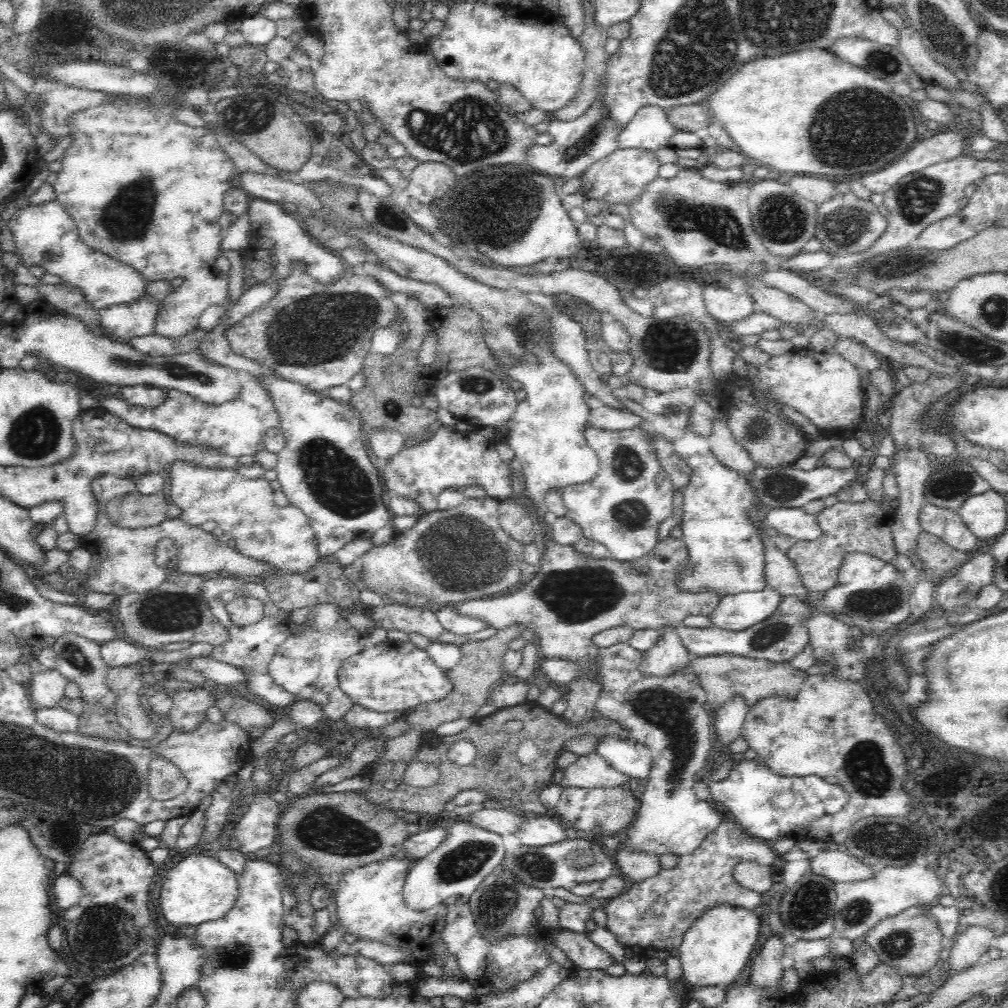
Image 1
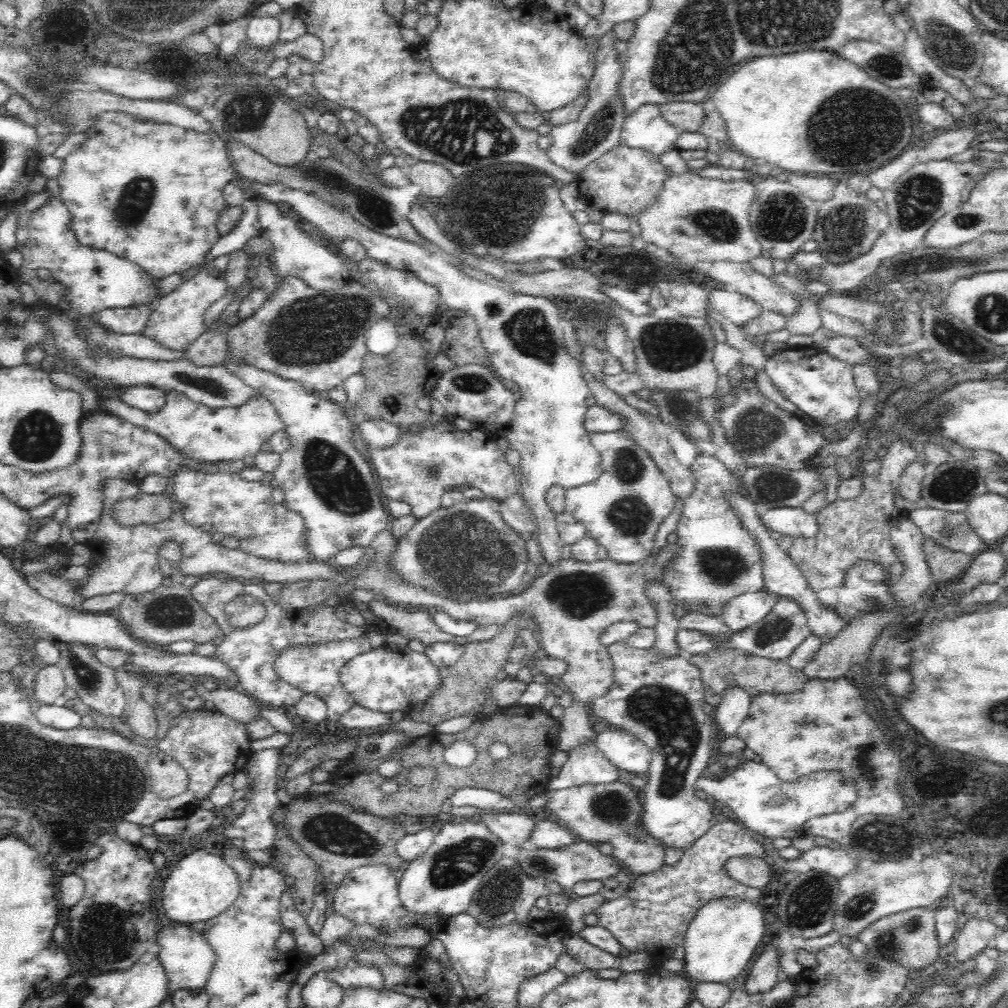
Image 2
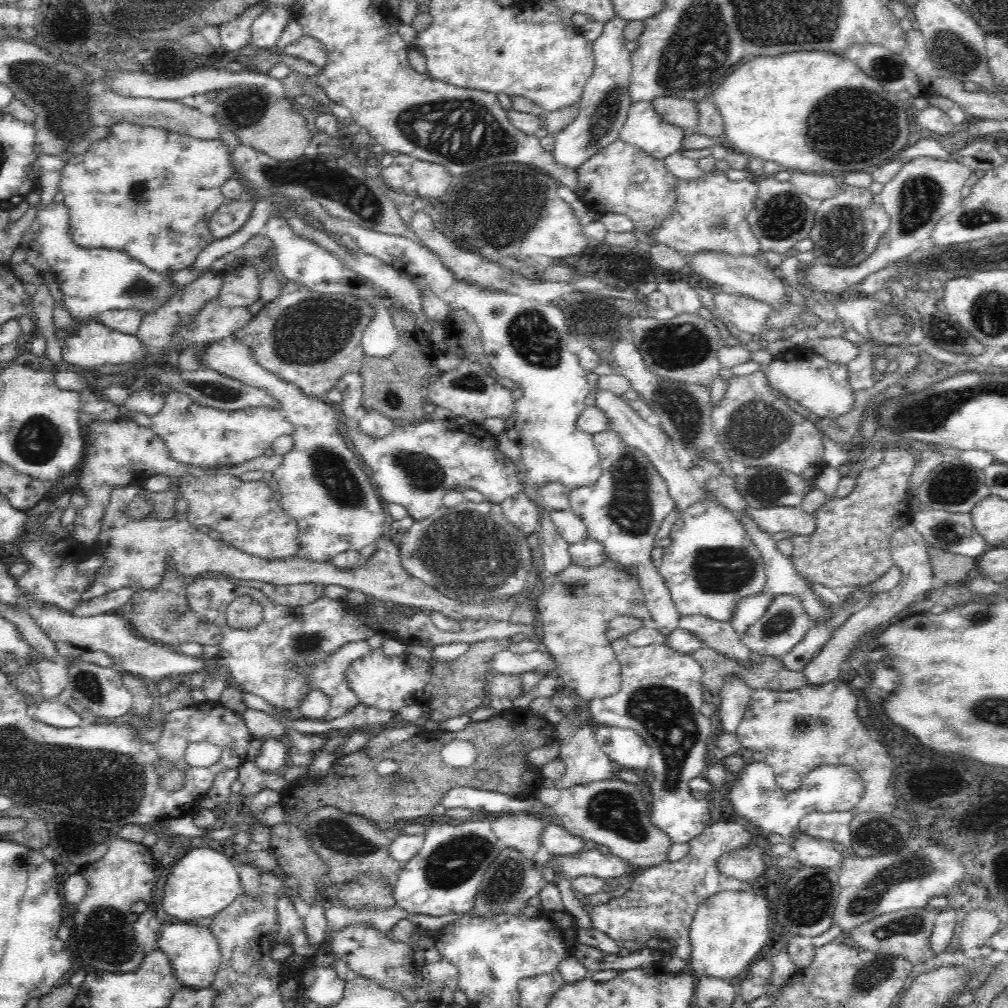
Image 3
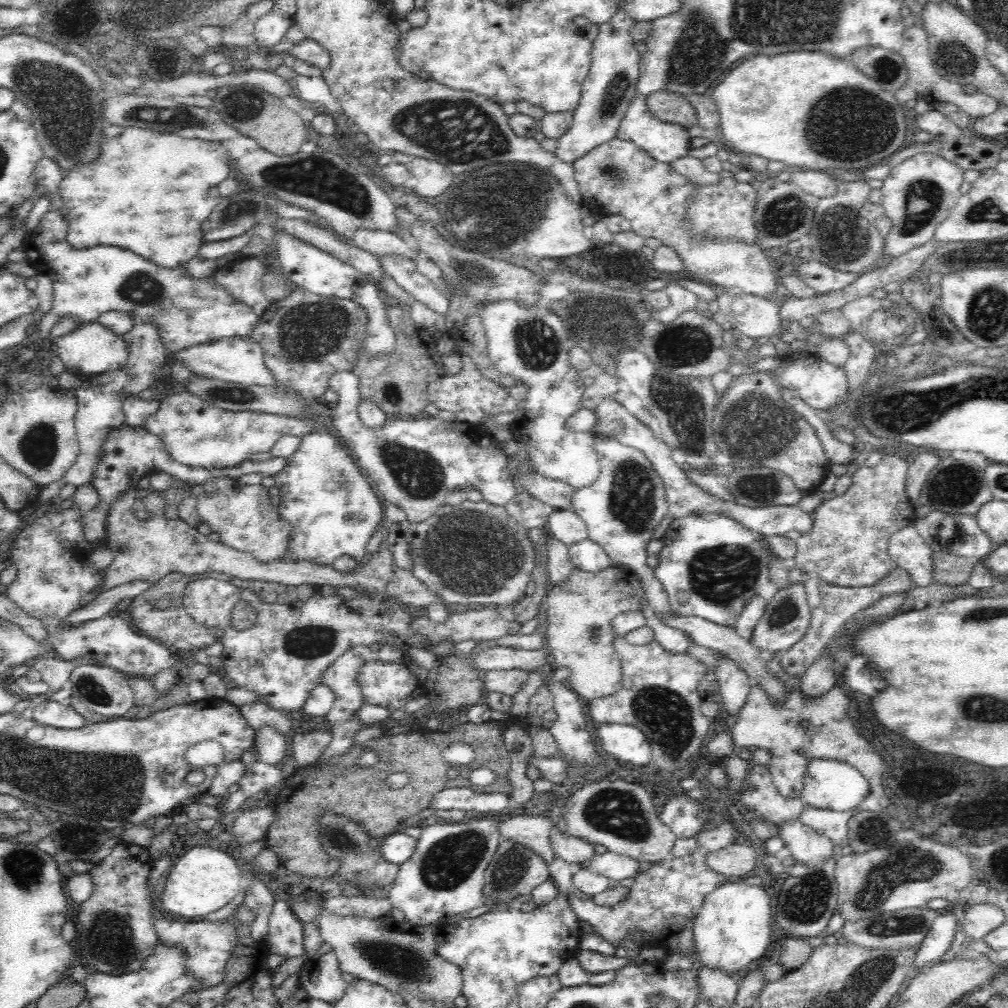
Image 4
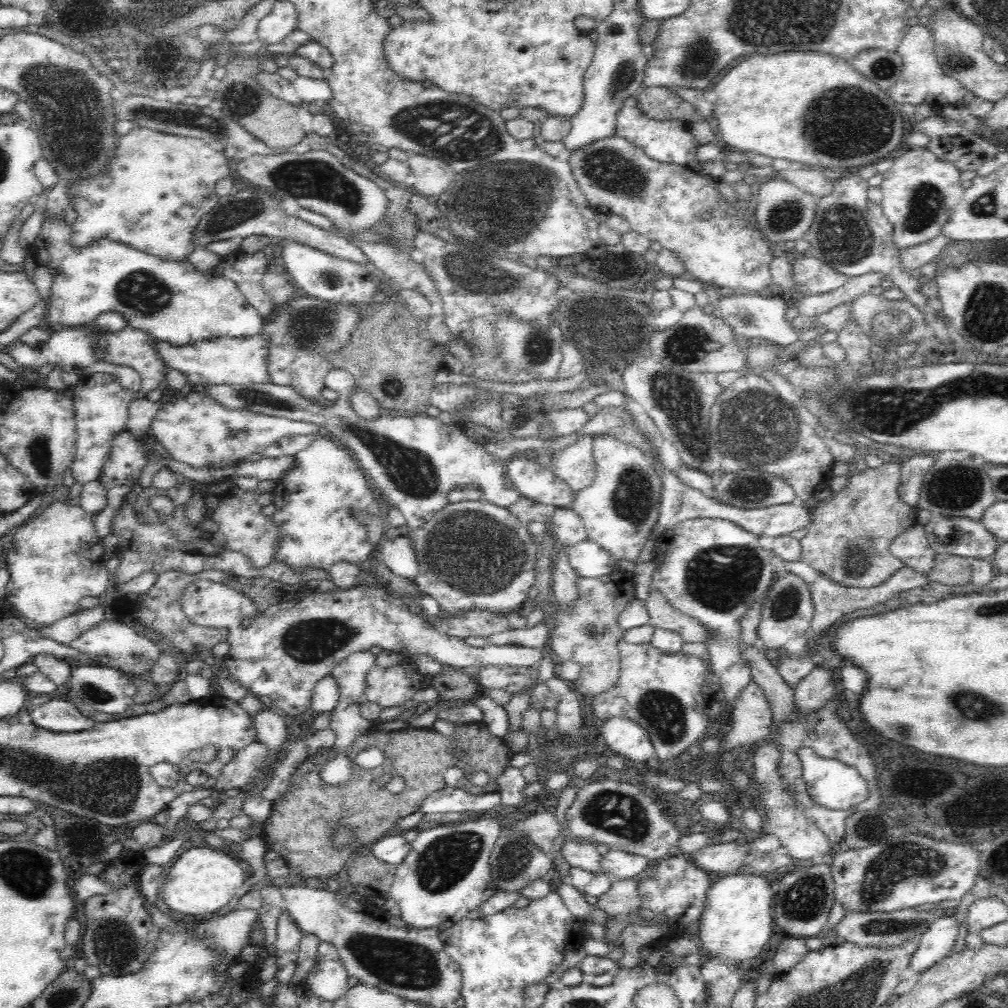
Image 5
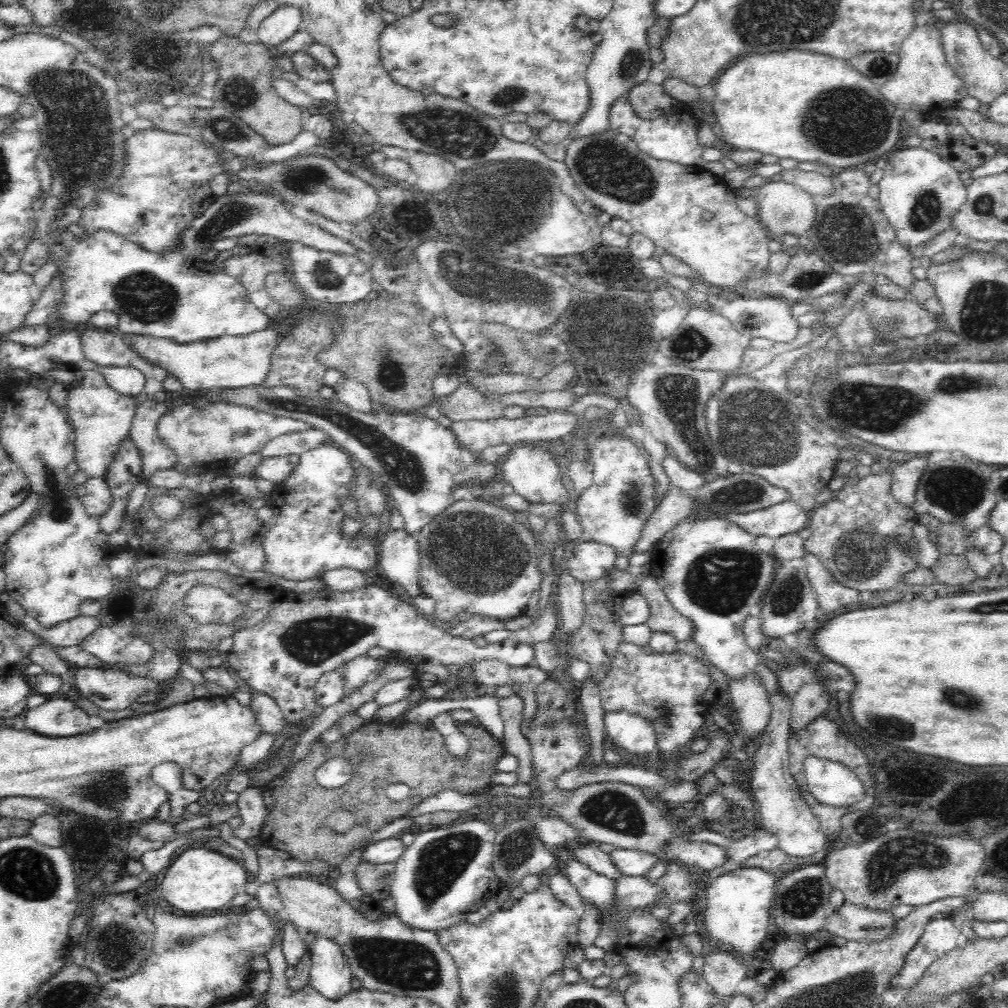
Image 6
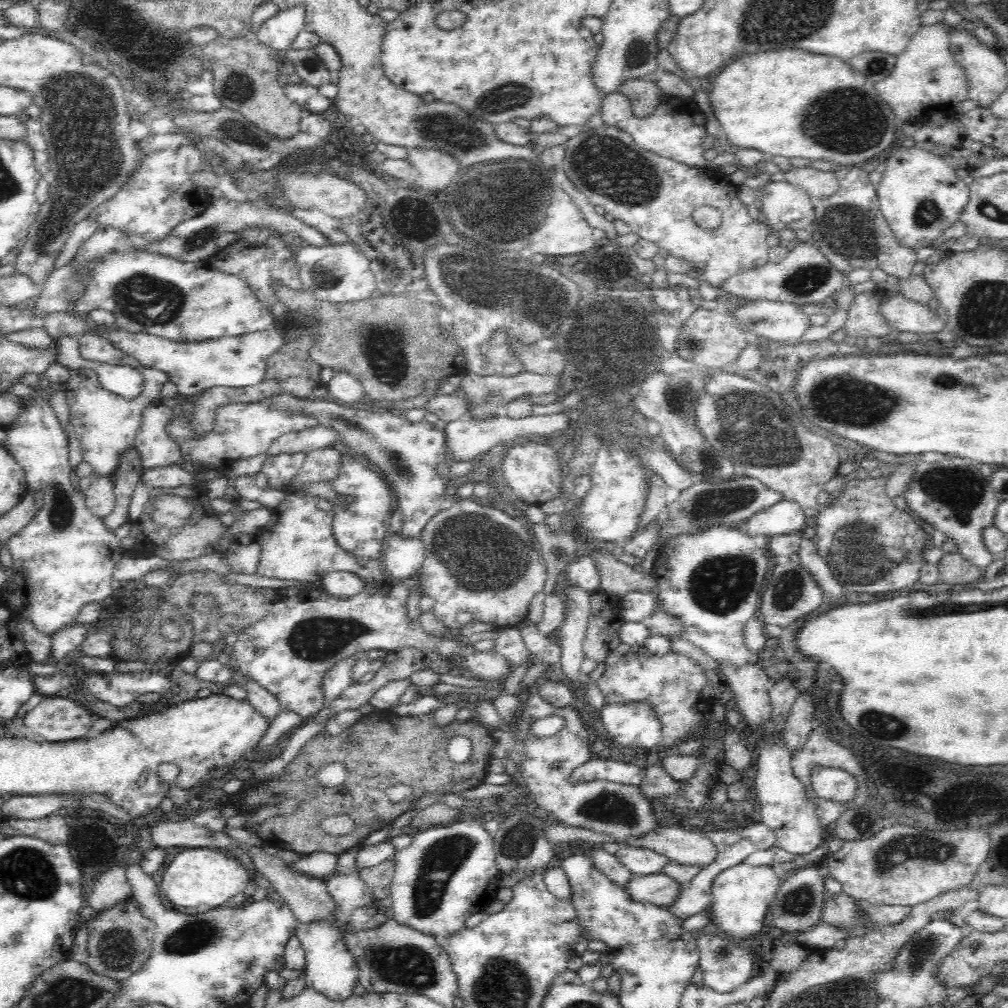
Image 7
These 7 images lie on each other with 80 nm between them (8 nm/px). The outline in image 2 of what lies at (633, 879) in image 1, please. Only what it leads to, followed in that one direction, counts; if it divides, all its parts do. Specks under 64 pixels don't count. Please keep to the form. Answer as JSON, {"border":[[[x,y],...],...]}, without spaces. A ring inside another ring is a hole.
{"border":[[[616,782],[616,784],[586,785],[548,792],[550,803],[547,808],[556,813],[568,826],[568,830],[578,839],[588,843],[612,844],[614,849],[610,857],[633,878],[662,868],[665,849],[657,844],[657,840],[639,828],[643,804],[631,785]]]}

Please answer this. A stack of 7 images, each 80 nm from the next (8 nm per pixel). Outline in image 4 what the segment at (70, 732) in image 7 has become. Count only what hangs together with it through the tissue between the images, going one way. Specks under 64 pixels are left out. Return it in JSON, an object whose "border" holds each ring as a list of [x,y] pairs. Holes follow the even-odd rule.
{"border":[[[54,700],[42,702],[34,706],[33,720],[44,726],[53,726],[58,729],[74,729],[84,726],[84,718],[74,712],[70,706],[62,706]]]}

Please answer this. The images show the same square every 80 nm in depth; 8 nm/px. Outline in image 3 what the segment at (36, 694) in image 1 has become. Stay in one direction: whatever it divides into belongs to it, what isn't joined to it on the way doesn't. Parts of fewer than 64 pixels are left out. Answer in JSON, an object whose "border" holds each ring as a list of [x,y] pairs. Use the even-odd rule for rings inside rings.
{"border":[[[61,658],[53,661],[39,659],[34,663],[37,674],[42,700],[58,700],[59,694],[68,688],[68,675],[66,674],[66,663]]]}

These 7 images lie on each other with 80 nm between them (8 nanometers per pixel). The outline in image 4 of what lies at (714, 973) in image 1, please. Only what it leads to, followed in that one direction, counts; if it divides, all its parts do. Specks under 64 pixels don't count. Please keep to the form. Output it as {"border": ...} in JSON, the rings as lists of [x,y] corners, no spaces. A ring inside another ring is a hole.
{"border":[[[732,880],[705,898],[693,927],[694,957],[700,969],[716,969],[733,975],[765,954],[772,940],[770,932],[775,926],[775,902],[772,902],[768,888],[772,886],[758,880]]]}

